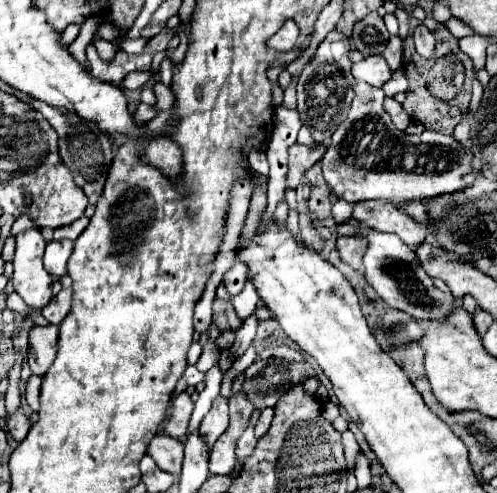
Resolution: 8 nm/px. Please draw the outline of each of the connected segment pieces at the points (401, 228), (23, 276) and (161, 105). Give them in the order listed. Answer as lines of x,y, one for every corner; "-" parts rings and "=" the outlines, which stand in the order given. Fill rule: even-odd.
368,200
362,204
354,204
354,218
378,232
396,234
412,250
418,248
428,236
428,230
422,228
422,224
398,212
398,208
392,206
388,200
=
26,230
16,236
14,256
14,290
32,308
44,308
52,300
52,276
42,266
44,238
40,230
=
154,86
156,90
156,108
162,110
174,110
176,106
176,96
170,92
170,88
166,86

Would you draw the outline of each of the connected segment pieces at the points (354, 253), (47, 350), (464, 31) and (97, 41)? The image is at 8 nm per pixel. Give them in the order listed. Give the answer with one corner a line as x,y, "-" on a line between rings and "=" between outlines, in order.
340,236
338,238
338,252
342,260
354,270
362,268
362,256
366,252
366,246
368,242
362,236
=
34,326
30,330
30,348
28,348
28,366
32,374
44,376
56,358
58,344
58,326
=
450,18
450,20
446,20
446,24
444,24
456,38
464,38
464,36
468,36
468,34
472,34
472,28
470,26
466,26
466,24
462,24
460,20
456,20
456,18
=
96,35
92,40
99,57
103,60
110,61
116,54
116,47
111,42
107,42
103,39
98,38

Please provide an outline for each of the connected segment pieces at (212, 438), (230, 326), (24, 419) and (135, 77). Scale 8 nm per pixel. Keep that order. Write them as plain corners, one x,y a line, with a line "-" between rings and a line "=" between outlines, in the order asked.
218,394
212,402
210,412
204,416
204,420
200,424
200,432
204,434
208,448
212,448
212,444
220,438
220,434
226,428
228,428
228,398
=
220,298
214,300
214,322
220,326
220,330
238,330
242,326
232,302
=
16,410
16,412
6,420
6,424
8,424
8,432
12,434
12,438
14,438
16,442
22,442
22,440
26,438
30,426
32,426
32,422
30,422
28,416
24,414
24,410
=
159,68
156,73
148,72
132,72
126,76
122,81
122,87
130,90
137,90
146,85
148,81
159,82
161,78
159,76

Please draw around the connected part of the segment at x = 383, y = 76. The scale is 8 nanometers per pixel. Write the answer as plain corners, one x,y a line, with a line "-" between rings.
368,56
368,58
352,64
352,74
354,74
354,78
360,78
374,88
382,88
382,84
388,82
392,76
392,72
382,56

